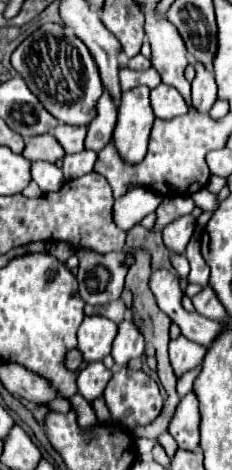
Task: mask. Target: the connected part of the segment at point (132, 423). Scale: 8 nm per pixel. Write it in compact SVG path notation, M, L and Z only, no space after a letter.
M123 367L113 373L103 397L111 411L113 423L123 429L129 429L129 431L157 419L161 413L161 407L163 407L163 395L161 395L159 383L155 379L151 379L145 371L133 371L129 367Z

